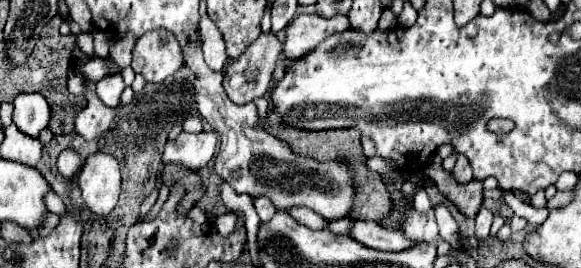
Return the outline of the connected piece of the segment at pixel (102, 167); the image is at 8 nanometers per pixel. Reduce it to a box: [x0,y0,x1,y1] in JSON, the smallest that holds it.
[78,152,120,216]

